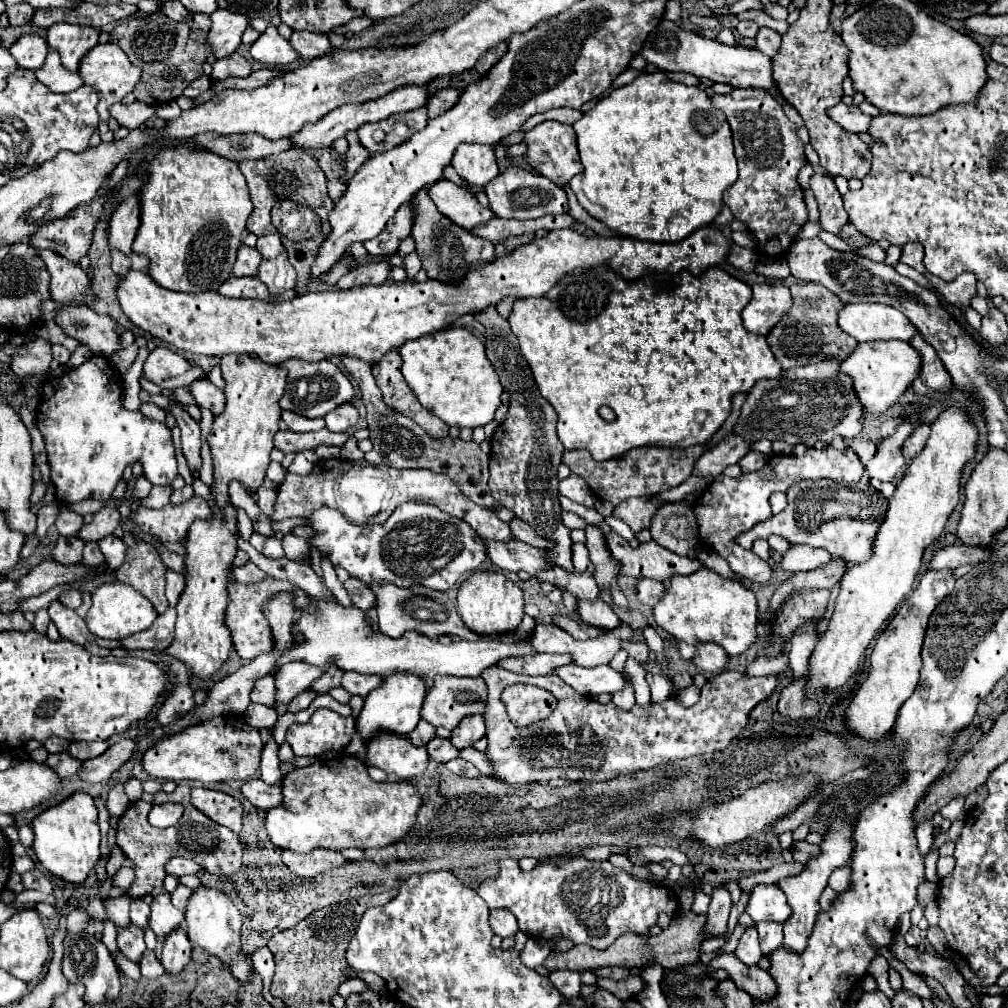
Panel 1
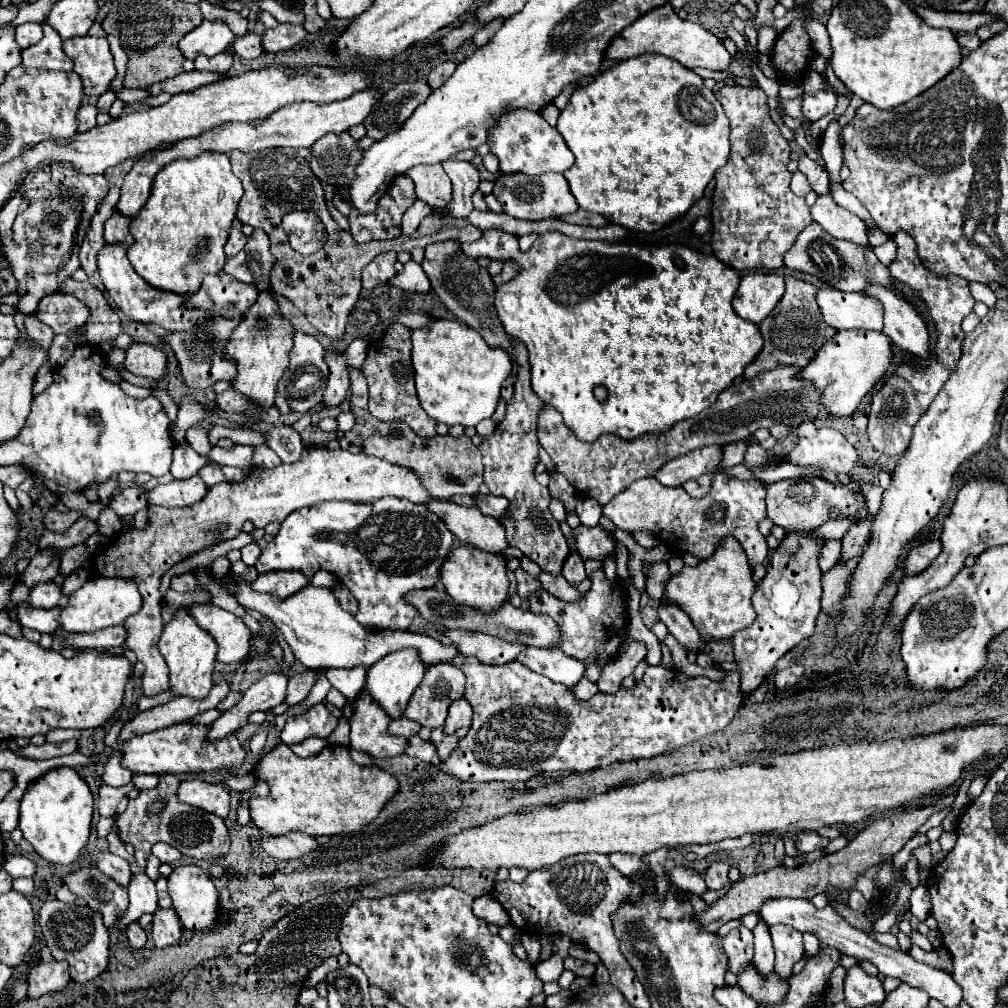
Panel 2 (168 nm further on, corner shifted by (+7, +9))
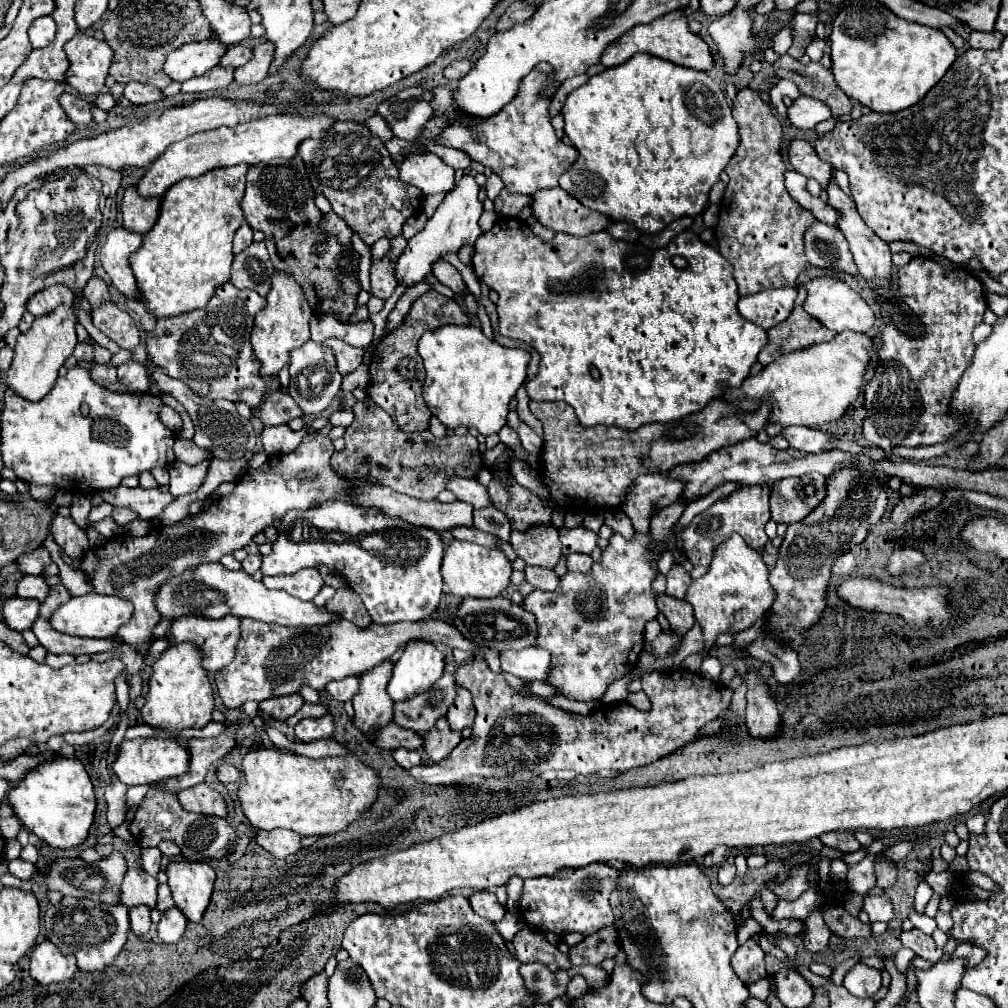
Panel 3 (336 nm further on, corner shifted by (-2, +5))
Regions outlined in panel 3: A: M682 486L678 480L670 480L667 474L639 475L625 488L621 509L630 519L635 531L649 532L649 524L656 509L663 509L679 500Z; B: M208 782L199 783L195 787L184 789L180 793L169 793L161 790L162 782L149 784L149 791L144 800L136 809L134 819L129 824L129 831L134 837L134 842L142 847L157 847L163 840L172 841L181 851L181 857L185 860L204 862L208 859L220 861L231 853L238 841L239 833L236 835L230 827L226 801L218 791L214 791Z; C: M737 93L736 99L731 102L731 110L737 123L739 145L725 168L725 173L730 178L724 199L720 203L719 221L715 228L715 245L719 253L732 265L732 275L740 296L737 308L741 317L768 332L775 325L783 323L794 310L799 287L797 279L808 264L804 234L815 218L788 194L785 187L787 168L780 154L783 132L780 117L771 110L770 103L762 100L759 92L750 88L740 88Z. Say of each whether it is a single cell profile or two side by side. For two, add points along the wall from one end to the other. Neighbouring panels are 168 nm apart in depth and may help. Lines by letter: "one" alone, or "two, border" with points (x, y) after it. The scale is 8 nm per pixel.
A: one
B: two, border (178, 794), (177, 800), (186, 810), (227, 818)
C: two, border (796, 288), (791, 286), (763, 288), (757, 292), (740, 297)

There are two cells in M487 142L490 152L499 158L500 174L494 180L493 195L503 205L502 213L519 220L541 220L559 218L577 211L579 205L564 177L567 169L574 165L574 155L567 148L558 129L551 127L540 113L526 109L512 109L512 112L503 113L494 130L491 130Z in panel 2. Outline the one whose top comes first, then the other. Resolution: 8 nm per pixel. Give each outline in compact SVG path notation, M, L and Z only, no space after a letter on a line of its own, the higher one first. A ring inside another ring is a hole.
M512 109L512 112L503 113L487 142L490 152L499 158L500 173L527 173L532 176L548 172L564 174L574 165L574 155L567 148L561 133L535 111Z
M548 172L539 176L527 173L500 173L494 183L493 195L503 205L502 213L519 220L559 218L562 215L575 213L579 208L575 197L571 194L567 179L561 173Z

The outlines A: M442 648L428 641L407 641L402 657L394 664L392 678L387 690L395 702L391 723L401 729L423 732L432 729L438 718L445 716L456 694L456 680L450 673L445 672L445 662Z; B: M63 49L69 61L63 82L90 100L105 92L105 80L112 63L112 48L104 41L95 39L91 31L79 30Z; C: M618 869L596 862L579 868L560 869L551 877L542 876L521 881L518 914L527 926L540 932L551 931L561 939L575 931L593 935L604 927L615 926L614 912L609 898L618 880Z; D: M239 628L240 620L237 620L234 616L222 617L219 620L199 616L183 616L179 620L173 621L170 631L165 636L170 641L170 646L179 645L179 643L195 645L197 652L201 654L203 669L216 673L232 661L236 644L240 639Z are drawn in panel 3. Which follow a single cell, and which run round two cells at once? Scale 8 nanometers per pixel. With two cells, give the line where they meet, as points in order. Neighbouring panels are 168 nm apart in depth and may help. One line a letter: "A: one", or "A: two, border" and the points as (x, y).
A: two, border (445, 672), (422, 692), (404, 700), (394, 701)
B: one
C: one
D: one

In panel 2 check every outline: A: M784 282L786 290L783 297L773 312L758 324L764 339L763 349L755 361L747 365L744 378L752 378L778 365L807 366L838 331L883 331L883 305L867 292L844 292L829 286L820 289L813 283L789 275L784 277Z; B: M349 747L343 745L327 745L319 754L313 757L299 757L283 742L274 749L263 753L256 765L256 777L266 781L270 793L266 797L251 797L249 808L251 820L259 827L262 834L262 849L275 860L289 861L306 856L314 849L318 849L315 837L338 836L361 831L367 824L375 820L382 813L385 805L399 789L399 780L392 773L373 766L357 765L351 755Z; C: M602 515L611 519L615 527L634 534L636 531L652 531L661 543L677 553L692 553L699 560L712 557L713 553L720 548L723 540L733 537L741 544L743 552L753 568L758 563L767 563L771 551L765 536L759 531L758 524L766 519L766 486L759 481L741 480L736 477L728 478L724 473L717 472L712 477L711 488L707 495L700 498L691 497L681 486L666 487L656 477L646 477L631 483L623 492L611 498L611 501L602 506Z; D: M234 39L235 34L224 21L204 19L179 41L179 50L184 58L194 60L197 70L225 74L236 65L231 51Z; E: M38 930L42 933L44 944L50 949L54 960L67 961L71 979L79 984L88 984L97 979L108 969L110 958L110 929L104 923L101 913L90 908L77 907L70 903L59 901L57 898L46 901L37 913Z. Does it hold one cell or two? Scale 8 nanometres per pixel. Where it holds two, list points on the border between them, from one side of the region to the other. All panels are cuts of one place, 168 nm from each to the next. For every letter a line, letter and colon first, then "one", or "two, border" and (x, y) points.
A: two, border (819, 288), (815, 297), (820, 314), (837, 332)
B: two, border (262, 834), (282, 835), (290, 830), (298, 830), (314, 837)
C: one
D: two, border (230, 49), (225, 49), (212, 56), (197, 55), (193, 59)
E: one

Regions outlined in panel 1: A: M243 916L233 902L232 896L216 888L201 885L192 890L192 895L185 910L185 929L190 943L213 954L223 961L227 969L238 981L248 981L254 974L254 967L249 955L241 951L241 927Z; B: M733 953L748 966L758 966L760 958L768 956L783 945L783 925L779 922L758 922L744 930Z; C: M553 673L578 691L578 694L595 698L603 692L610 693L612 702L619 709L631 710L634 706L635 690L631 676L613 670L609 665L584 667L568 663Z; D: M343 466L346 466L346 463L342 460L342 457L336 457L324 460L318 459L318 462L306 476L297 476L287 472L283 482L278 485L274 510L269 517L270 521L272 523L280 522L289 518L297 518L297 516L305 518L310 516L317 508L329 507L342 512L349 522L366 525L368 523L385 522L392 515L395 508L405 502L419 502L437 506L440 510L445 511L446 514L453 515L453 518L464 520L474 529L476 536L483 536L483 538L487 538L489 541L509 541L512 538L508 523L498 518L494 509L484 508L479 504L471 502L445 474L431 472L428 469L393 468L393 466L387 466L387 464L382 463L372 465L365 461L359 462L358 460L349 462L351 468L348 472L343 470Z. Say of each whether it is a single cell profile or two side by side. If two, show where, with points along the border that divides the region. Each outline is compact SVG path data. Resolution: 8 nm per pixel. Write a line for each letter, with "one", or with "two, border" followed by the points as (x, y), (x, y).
A: one
B: two, border (755, 926), (760, 950), (763, 955)
C: two, border (625, 674), (624, 679), (627, 683), (625, 686), (611, 694)
D: one

